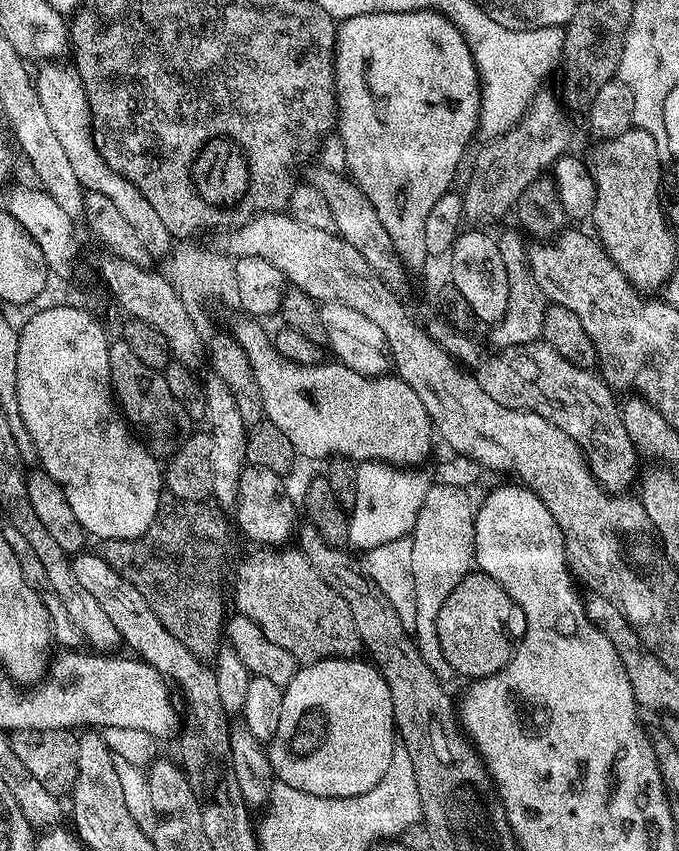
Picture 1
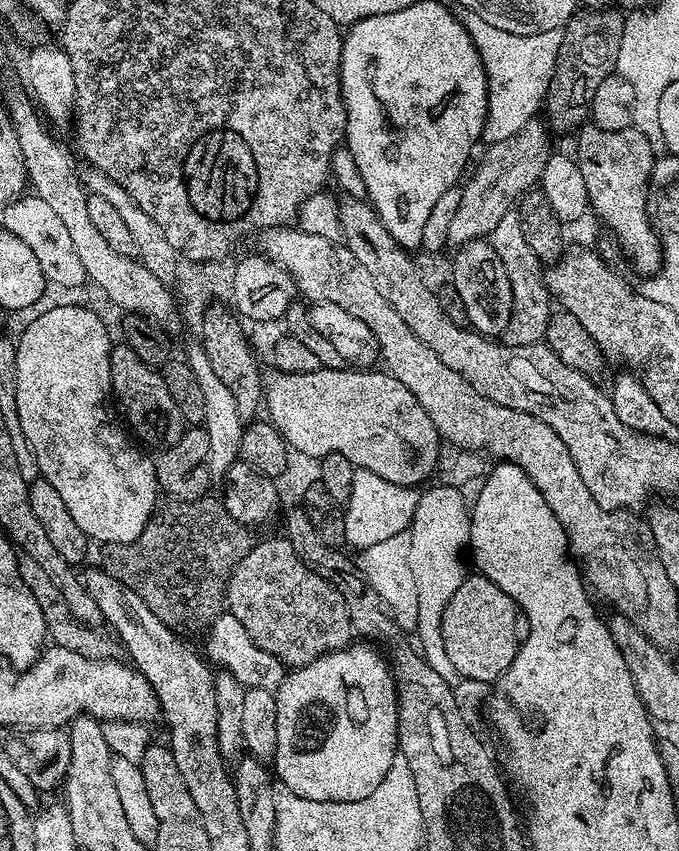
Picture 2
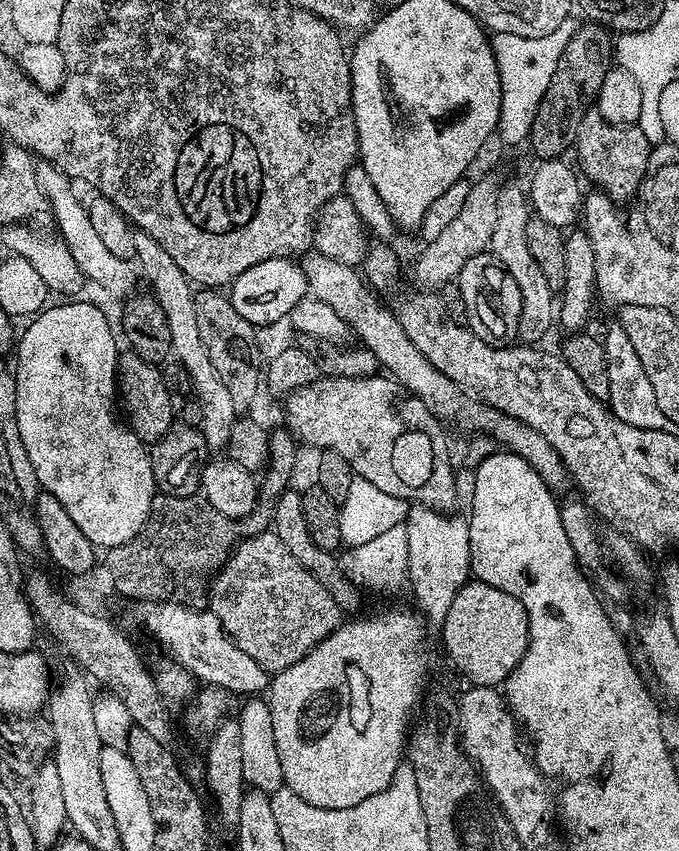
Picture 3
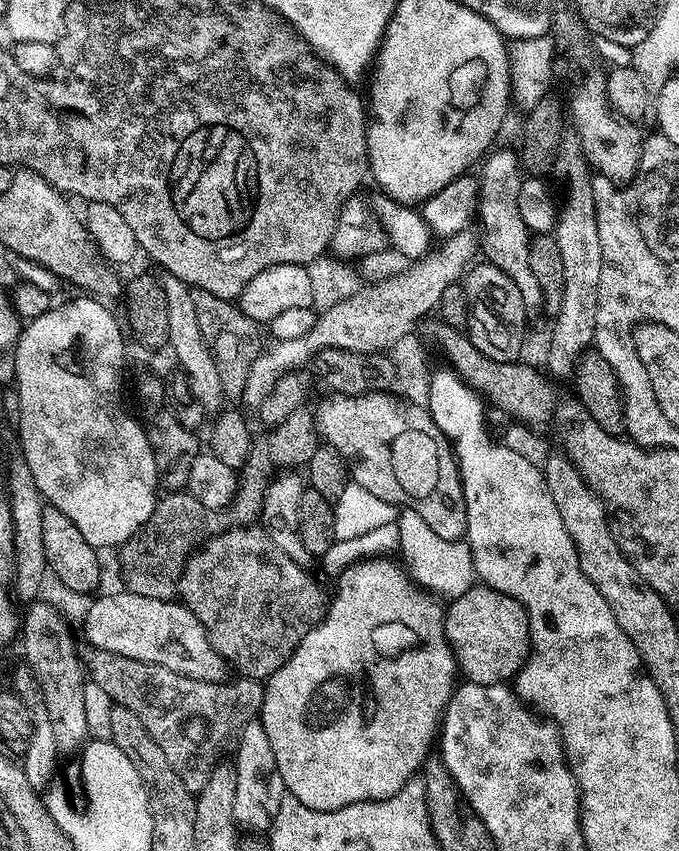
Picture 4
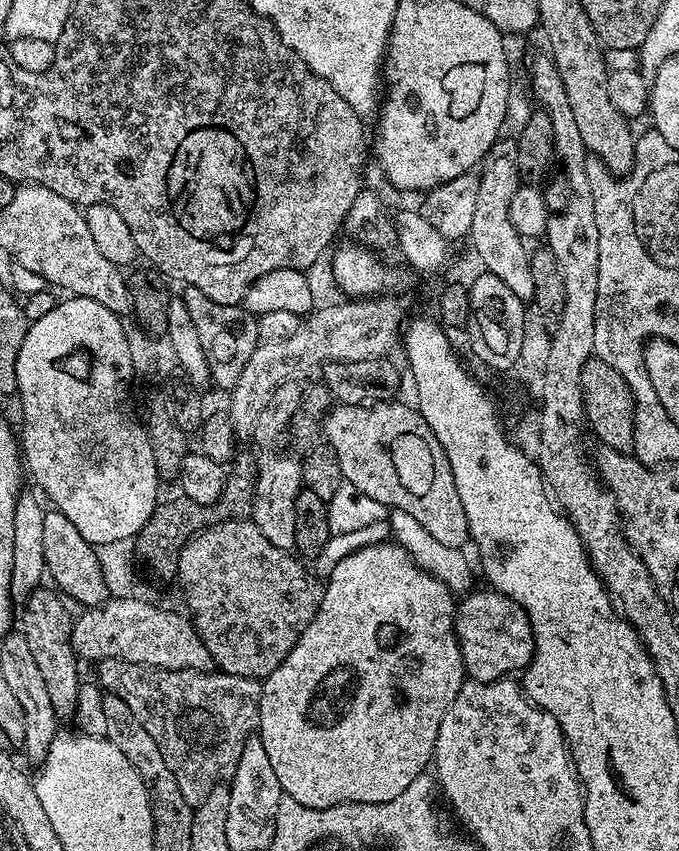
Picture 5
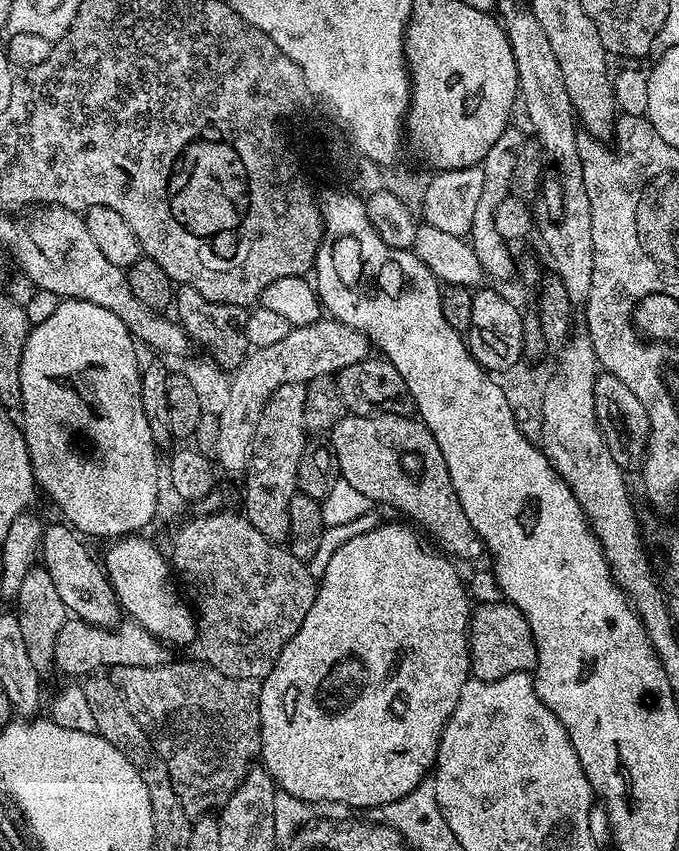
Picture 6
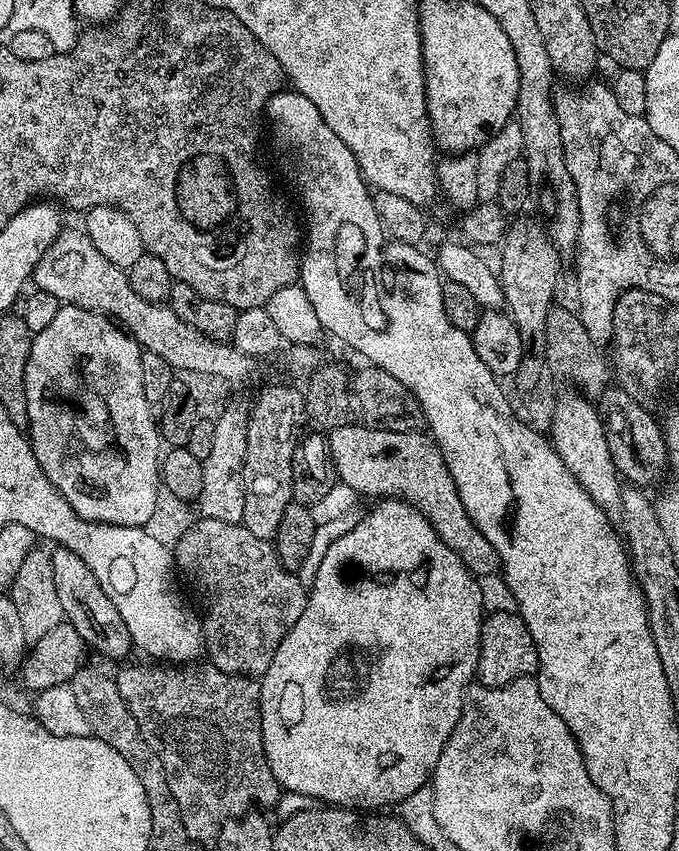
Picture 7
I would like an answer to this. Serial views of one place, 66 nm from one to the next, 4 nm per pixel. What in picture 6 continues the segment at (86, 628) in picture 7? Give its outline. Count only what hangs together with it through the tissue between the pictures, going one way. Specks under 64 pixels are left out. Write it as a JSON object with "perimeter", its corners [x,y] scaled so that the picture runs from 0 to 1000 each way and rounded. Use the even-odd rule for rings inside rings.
{"perimeter":[[[99,615],[71,616],[65,622],[65,632],[59,636],[59,653],[62,665],[74,675],[74,680],[80,684],[80,690],[85,692],[85,703],[100,714],[102,720],[110,727],[124,729],[128,733],[141,733],[147,738],[168,738],[180,729],[180,716],[171,703],[171,694],[166,693],[163,684],[159,682],[159,673],[153,670],[153,664],[146,657],[135,655],[135,649],[128,644],[125,631],[113,625],[110,620]]]}

